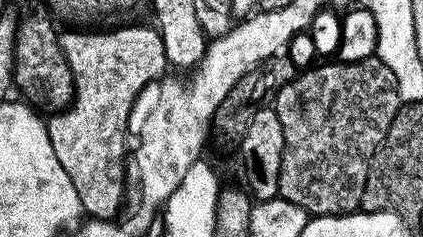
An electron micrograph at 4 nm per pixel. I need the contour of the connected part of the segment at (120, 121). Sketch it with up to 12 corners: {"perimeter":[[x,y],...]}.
{"perimeter":[[156,29],[62,33],[51,148],[90,219],[125,198],[128,116],[166,73]]}

